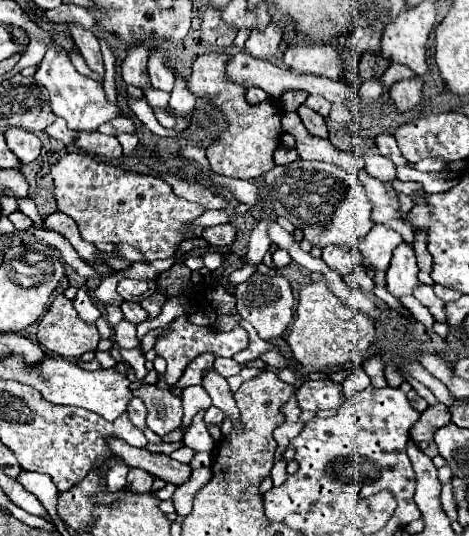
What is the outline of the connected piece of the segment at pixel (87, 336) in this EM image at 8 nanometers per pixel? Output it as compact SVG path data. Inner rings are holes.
M58 295L52 301L38 323L36 337L44 351L60 357L80 357L86 351L96 351L100 341L96 325L80 321L72 301L64 295Z

